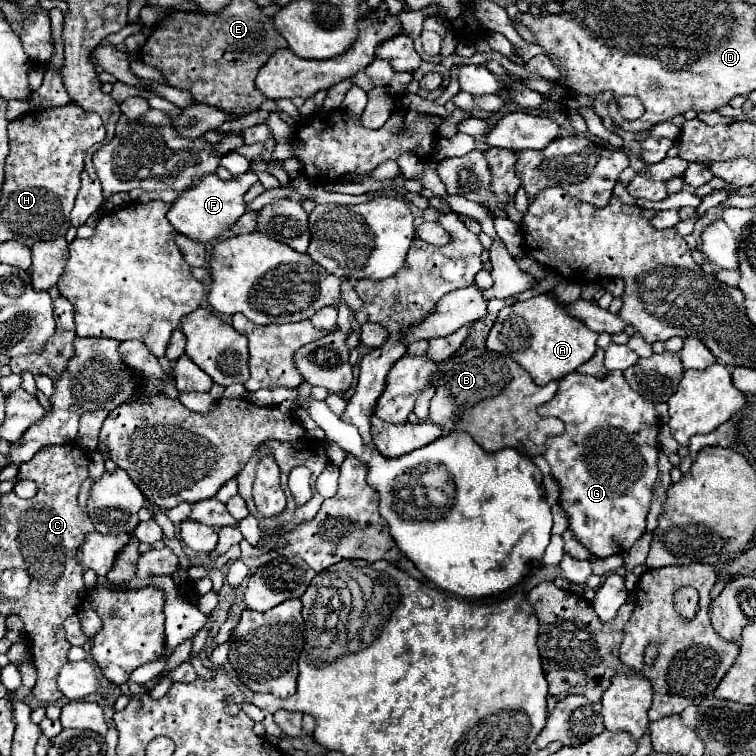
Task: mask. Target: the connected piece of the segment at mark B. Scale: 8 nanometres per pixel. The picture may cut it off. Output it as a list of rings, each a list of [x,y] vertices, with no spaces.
[[[470,348],[442,360],[438,364],[440,384],[430,400],[430,422],[438,424],[448,432],[468,432],[486,452],[498,452],[504,448],[514,448],[524,456],[544,454],[544,442],[548,436],[564,432],[562,420],[542,418],[536,408],[548,402],[556,390],[558,382],[548,382],[546,386],[536,386],[526,370],[520,368],[510,356],[492,352],[488,348]]]

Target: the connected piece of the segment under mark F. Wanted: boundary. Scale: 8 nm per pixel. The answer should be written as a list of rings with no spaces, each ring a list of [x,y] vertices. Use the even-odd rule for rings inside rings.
[[[216,172],[206,174],[198,184],[188,186],[184,192],[180,192],[180,196],[172,202],[168,210],[168,220],[180,234],[186,234],[188,238],[198,242],[210,242],[226,232],[246,212],[244,194],[256,180],[258,176],[254,172],[246,172],[240,178],[230,180],[220,180]]]

